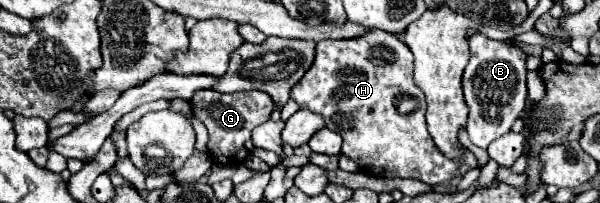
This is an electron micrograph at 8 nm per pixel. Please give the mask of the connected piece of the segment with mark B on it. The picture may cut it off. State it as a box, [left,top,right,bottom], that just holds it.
[462,34,528,148]

